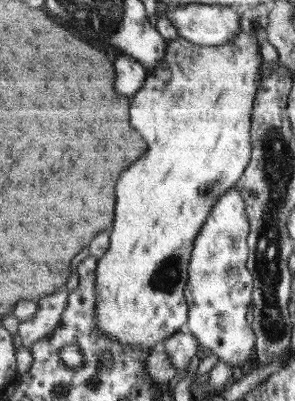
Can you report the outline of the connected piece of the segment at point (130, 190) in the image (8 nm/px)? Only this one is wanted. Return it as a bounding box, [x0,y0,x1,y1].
[96,21,262,350]

